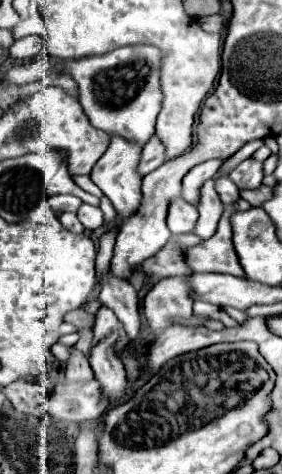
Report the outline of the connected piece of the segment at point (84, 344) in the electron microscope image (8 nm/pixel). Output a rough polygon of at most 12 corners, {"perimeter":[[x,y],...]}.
{"perimeter":[[80,329],[76,346],[88,358],[92,346],[92,329]]}

